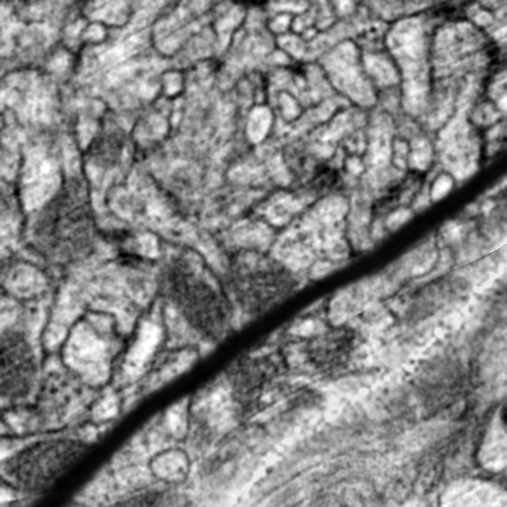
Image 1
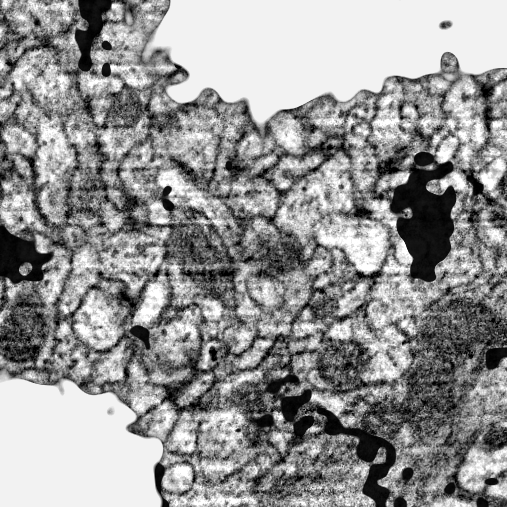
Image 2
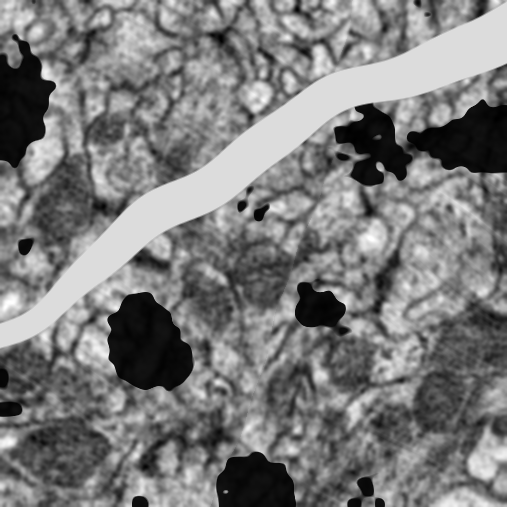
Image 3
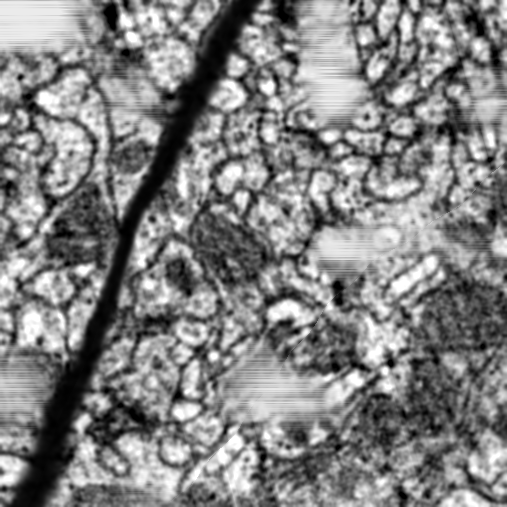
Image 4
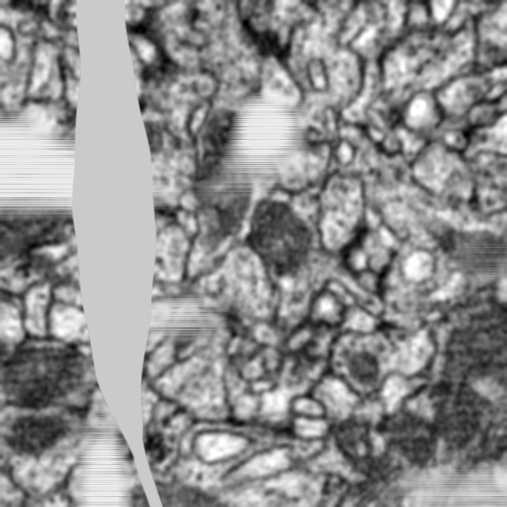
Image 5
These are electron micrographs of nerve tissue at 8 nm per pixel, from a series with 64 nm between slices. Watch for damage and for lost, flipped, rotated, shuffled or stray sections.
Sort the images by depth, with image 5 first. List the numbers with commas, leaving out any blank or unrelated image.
5, 4, 3, 1, 2

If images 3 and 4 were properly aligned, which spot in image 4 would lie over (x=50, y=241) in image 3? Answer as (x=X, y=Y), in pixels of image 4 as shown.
(x=70, y=259)

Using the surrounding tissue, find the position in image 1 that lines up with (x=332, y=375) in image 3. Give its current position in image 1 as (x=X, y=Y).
(x=308, y=359)

